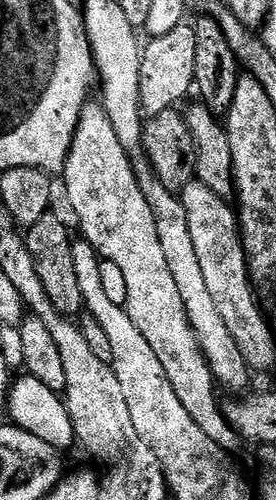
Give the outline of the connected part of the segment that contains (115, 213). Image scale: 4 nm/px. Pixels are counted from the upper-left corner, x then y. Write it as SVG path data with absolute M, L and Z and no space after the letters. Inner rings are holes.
M88 102L82 107L78 125L72 138L70 152L66 156L64 177L66 176L66 200L72 211L78 215L78 224L82 227L81 239L90 243L102 260L113 262L125 277L127 286L127 302L125 305L128 318L144 338L148 338L148 346L156 350L156 358L160 358L160 366L164 366L164 374L168 374L168 382L172 382L172 390L176 390L176 398L184 405L184 410L192 414L192 422L212 438L225 452L237 453L240 437L238 431L226 420L225 411L218 408L218 396L214 393L216 381L204 354L200 350L200 342L196 342L196 334L188 322L188 314L184 310L184 302L180 302L180 290L176 290L176 282L168 271L168 262L164 259L160 238L156 235L156 218L152 218L152 208L144 199L140 186L136 182L136 174L130 165L130 156L120 146L120 138L116 138L116 130L112 130L112 122L108 122L108 114L101 103Z

